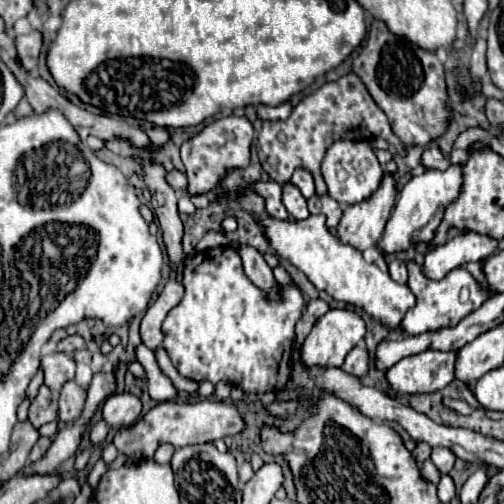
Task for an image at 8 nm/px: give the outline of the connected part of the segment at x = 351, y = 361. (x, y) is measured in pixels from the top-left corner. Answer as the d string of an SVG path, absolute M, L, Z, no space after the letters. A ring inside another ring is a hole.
M357 345L349 351L343 367L341 367L345 373L353 375L353 377L361 377L365 379L367 373L369 373L369 351L365 345Z

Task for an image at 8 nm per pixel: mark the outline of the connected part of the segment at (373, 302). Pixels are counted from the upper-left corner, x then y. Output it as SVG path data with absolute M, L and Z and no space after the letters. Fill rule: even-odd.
M311 215L305 221L279 221L273 217L263 217L259 223L265 227L265 235L275 251L301 269L319 291L327 291L333 299L347 305L361 307L377 323L389 329L399 329L405 313L417 303L407 285L395 283L389 273L383 273L375 263L365 261L361 251L331 235L323 215Z

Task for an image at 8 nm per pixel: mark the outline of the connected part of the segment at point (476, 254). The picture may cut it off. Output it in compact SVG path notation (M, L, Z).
M463 231L453 239L447 239L443 245L433 245L423 261L423 273L429 279L443 279L449 271L471 263L471 261L481 261L487 259L489 255L493 255L497 249L497 241L475 233L475 231Z

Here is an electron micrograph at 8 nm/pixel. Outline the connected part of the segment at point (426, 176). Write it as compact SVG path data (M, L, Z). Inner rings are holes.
M451 165L447 171L431 169L431 171L425 171L419 177L413 177L401 189L399 203L395 205L395 209L393 209L393 213L391 213L387 225L385 225L383 237L377 243L381 253L407 251L407 249L411 249L419 243L429 243L435 237L437 227L443 221L445 207L457 199L459 189L461 189L461 181L463 181L461 165Z

